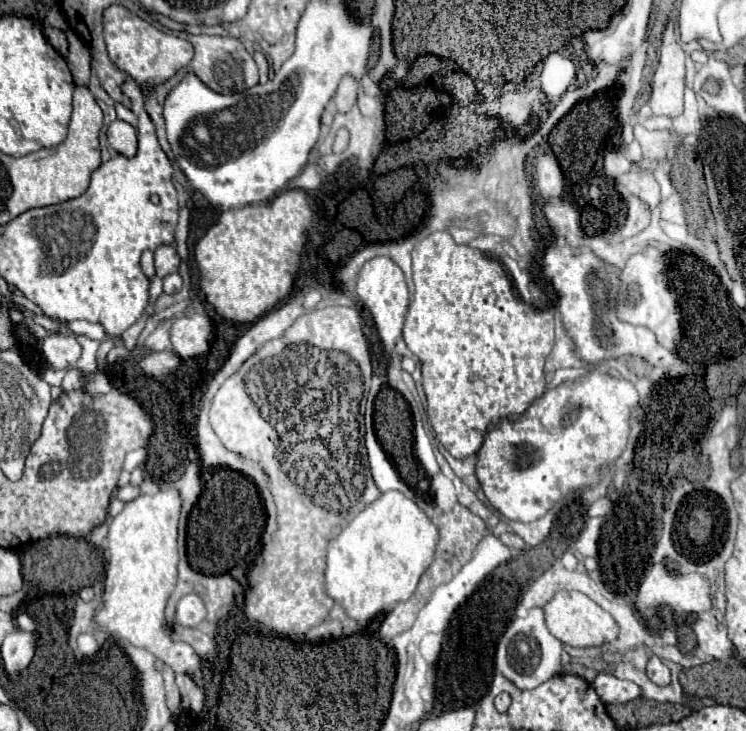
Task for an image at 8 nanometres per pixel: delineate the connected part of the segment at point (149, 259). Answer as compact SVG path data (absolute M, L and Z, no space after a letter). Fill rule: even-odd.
M151 250L143 252L143 256L141 256L141 268L143 268L143 274L147 278L155 276L155 264L153 264L153 252Z

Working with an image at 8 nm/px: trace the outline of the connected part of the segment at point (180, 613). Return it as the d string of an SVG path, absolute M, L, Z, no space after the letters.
M191 592L191 594L185 594L179 604L177 604L177 622L181 626L197 626L199 622L203 622L207 616L207 608L205 608L205 602L199 594Z

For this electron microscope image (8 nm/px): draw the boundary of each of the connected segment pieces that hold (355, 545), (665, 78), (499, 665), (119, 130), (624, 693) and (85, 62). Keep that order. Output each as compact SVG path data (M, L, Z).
M397 490L385 492L331 540L325 572L327 592L351 618L371 620L375 614L411 598L421 574L433 562L437 542L437 526L415 500Z
M669 22L663 32L659 66L653 74L649 108L655 116L675 118L683 112L685 90L685 54L677 42L675 24Z
M533 608L529 610L527 618L513 620L499 638L495 650L495 668L521 690L529 690L553 678L555 674L561 674L561 650L563 642L557 640L545 626L543 608Z
M115 120L109 124L107 140L117 152L125 156L133 156L137 150L137 130L123 120Z
M597 674L597 678L593 680L593 688L603 704L625 704L641 696L641 690L637 684L619 680L611 674Z
M67 30L67 36L69 36L67 64L71 68L73 80L77 86L89 86L89 78L91 78L89 48L85 48L85 44L81 44L81 38L77 38L71 30Z

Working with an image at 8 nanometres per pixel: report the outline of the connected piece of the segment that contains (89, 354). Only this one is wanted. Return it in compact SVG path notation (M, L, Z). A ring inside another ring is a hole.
M79 336L79 344L83 346L83 354L79 358L79 366L85 372L93 372L97 368L97 348L99 348L99 340L91 340L87 336Z

